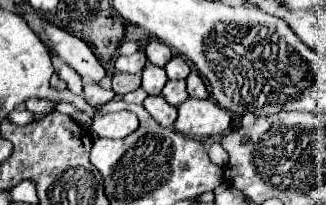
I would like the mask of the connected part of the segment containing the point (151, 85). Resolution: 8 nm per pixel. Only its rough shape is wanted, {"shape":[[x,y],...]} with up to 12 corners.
{"shape":[[146,63],[142,89],[160,95],[168,77],[162,67]]}

